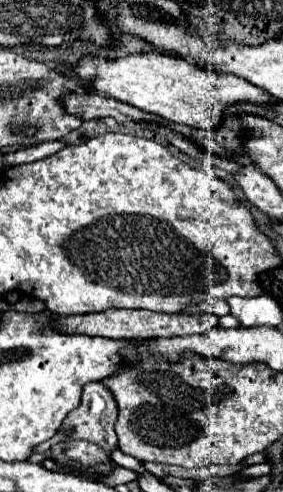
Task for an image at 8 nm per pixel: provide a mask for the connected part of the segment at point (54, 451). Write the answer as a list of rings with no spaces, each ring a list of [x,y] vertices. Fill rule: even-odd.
[[[90,382],[90,384],[86,384],[86,386],[84,386],[84,392],[82,392],[82,402],[80,402],[80,406],[74,408],[74,410],[68,414],[68,418],[62,422],[62,426],[60,426],[60,430],[62,430],[62,432],[68,432],[68,436],[66,436],[62,442],[54,444],[54,446],[48,450],[48,458],[54,460],[58,466],[68,466],[68,468],[72,468],[72,470],[80,470],[80,472],[88,472],[88,474],[96,474],[96,476],[108,476],[108,474],[116,468],[114,462],[96,464],[96,466],[78,466],[78,464],[74,464],[74,462],[70,462],[70,458],[66,458],[66,444],[72,442],[72,440],[86,440],[86,442],[92,442],[92,444],[104,448],[106,454],[112,454],[112,452],[118,448],[118,438],[116,438],[116,434],[114,434],[116,414],[118,414],[116,402],[114,402],[110,390],[104,388],[102,382]]]

